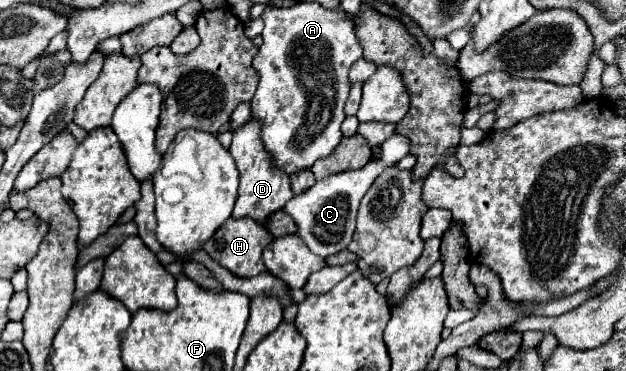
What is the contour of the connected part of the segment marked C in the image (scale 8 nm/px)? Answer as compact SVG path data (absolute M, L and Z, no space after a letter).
M394 134L394 136L390 136L382 144L382 158L378 162L368 162L360 170L338 172L334 176L322 178L312 188L304 190L302 194L292 196L284 204L282 210L296 222L298 236L306 242L306 246L314 254L318 254L322 258L328 258L332 254L338 254L338 252L346 250L348 244L352 242L352 234L356 230L358 204L360 204L362 196L366 194L366 190L372 186L372 180L382 172L382 168L386 168L386 166L402 160L408 152L410 152L410 138L406 138L402 134Z

